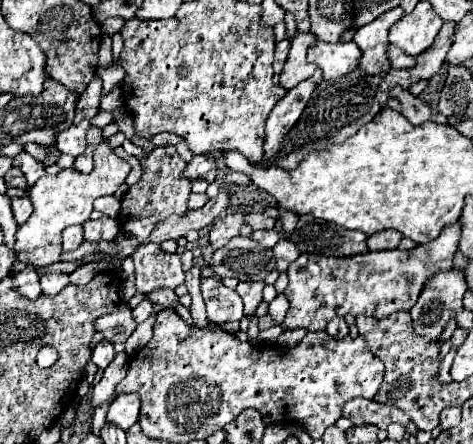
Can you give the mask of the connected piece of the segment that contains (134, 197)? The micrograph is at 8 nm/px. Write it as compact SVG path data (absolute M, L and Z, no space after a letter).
M126 140L122 148L140 160L142 178L134 186L130 186L128 192L122 196L120 212L118 212L118 226L122 234L134 236L138 242L144 242L160 220L168 218L170 214L184 214L188 210L186 200L188 200L188 194L192 192L192 182L184 178L186 162L180 158L180 154L176 152L172 144L156 146L152 152L146 152L144 148Z

